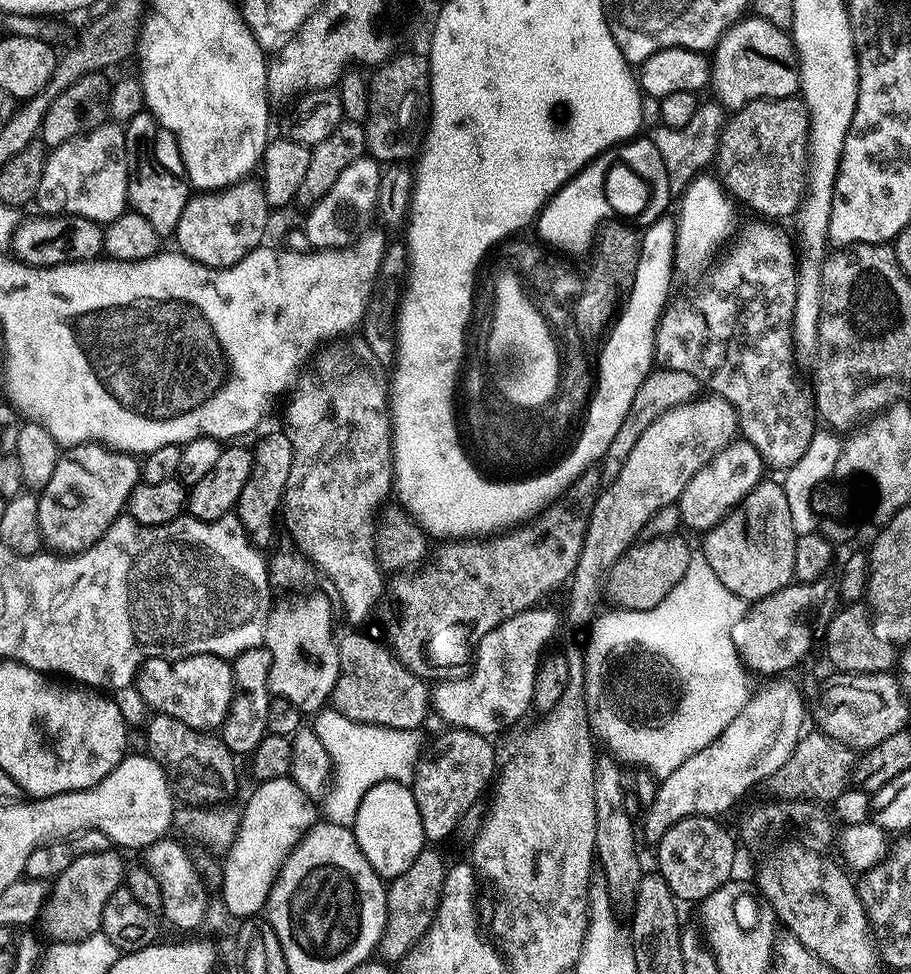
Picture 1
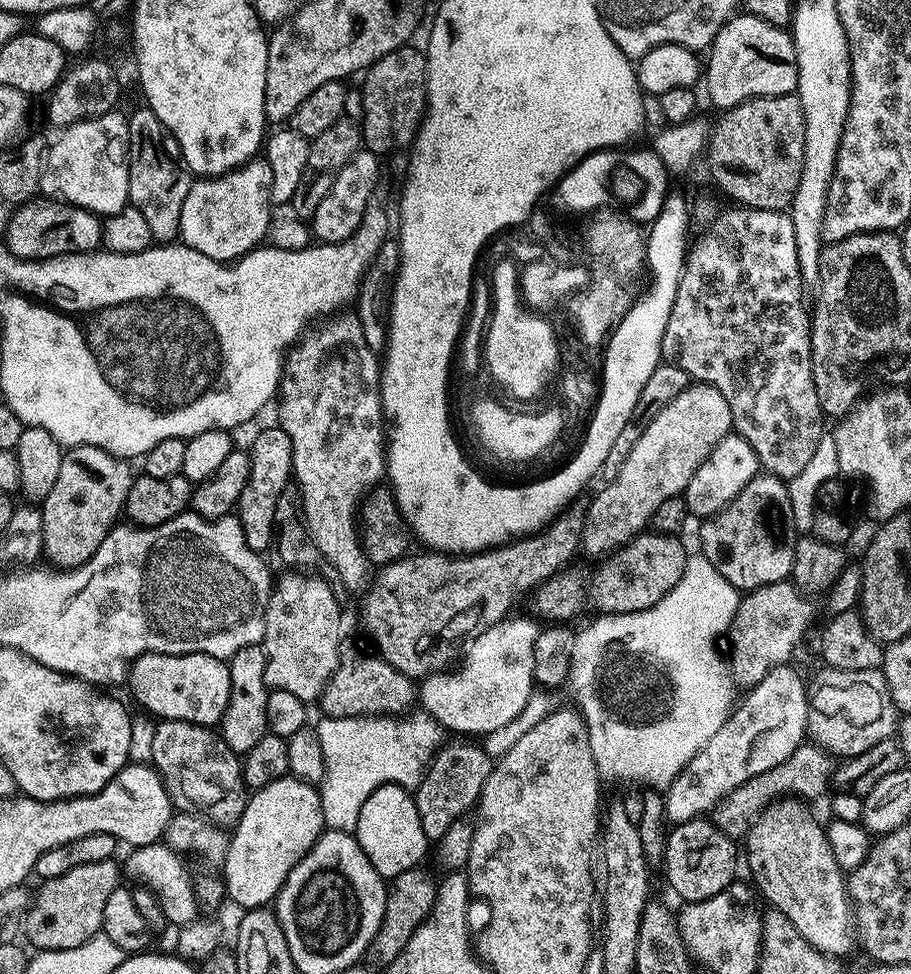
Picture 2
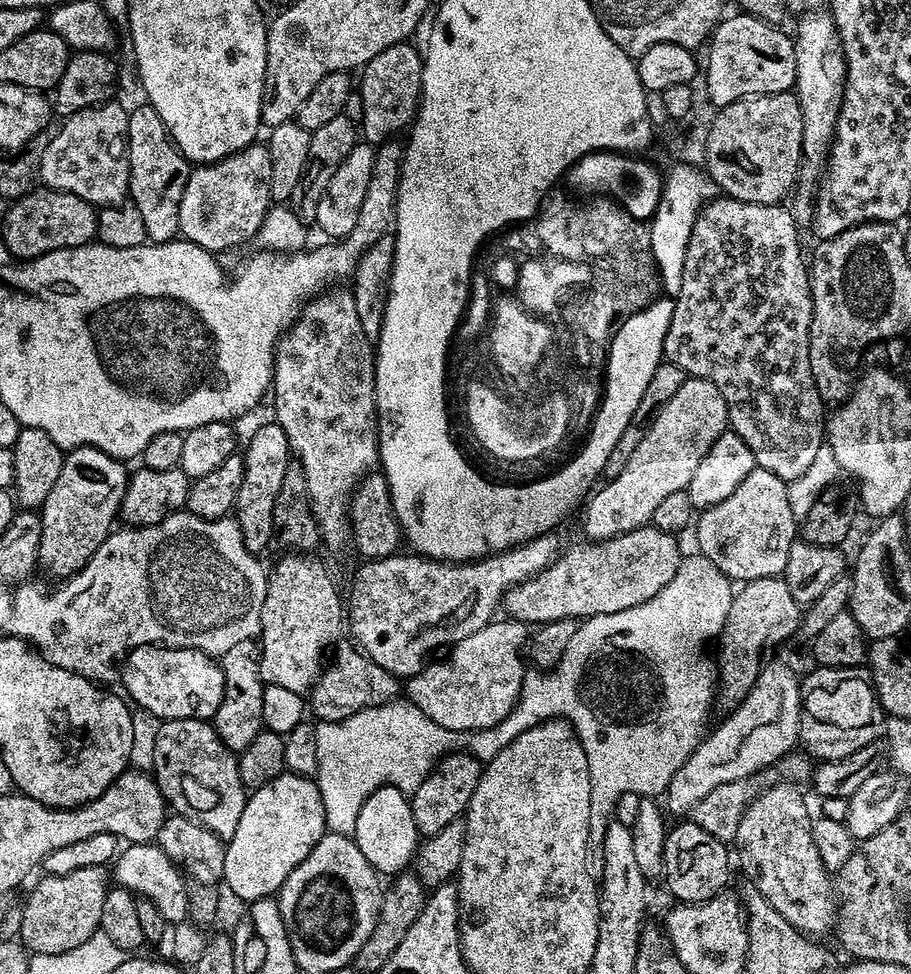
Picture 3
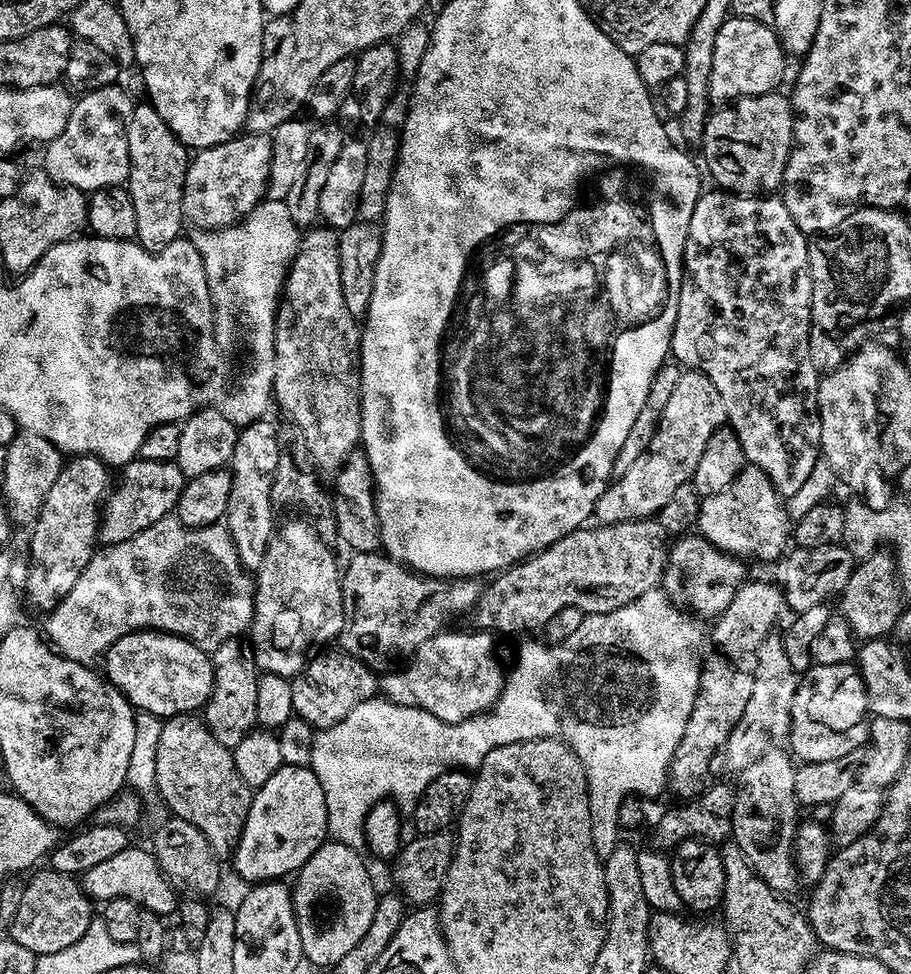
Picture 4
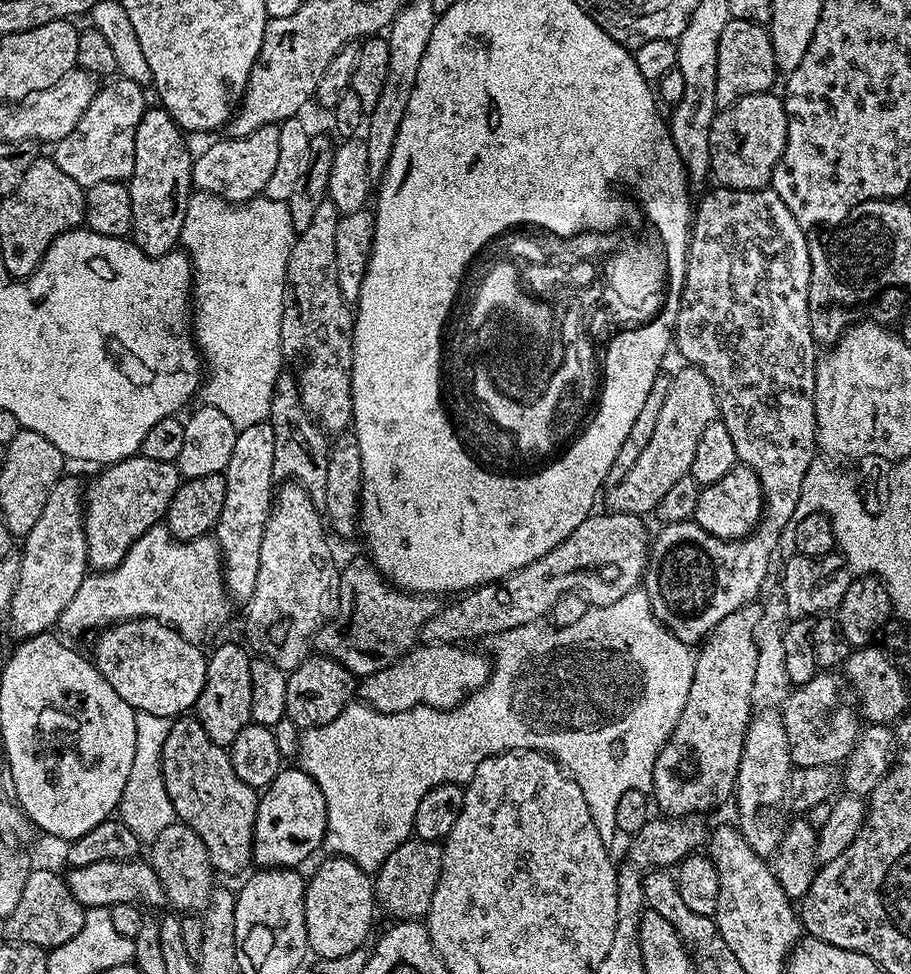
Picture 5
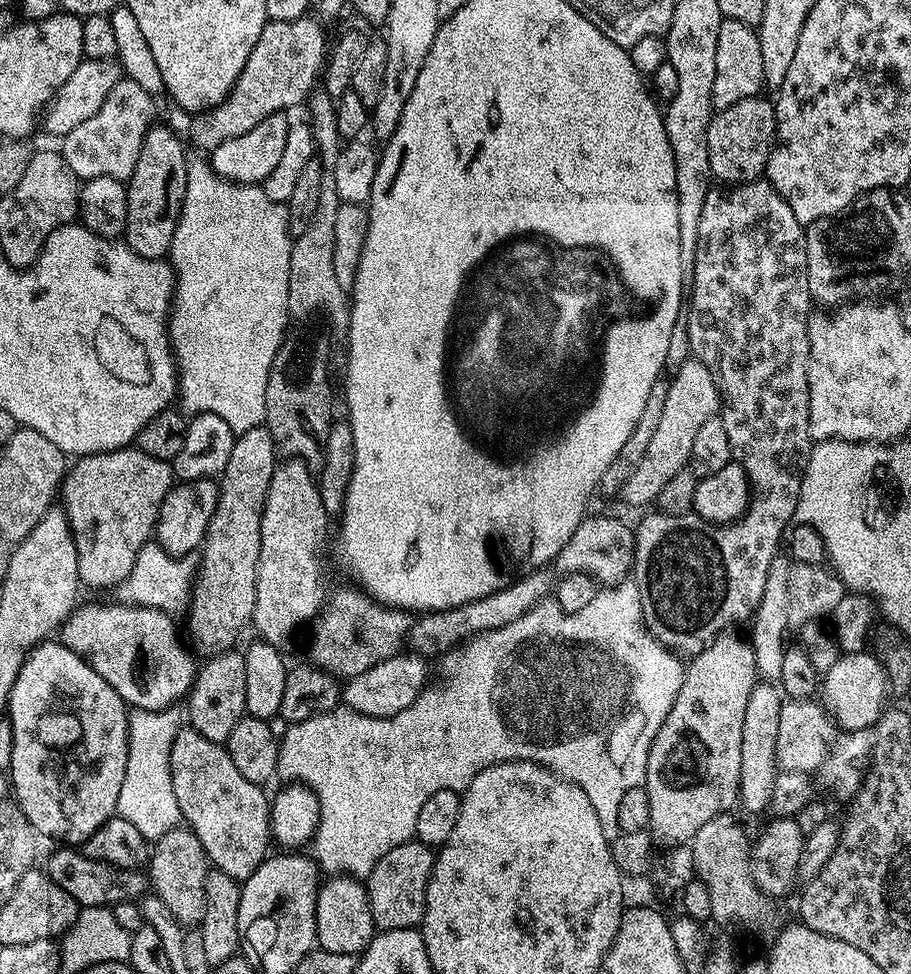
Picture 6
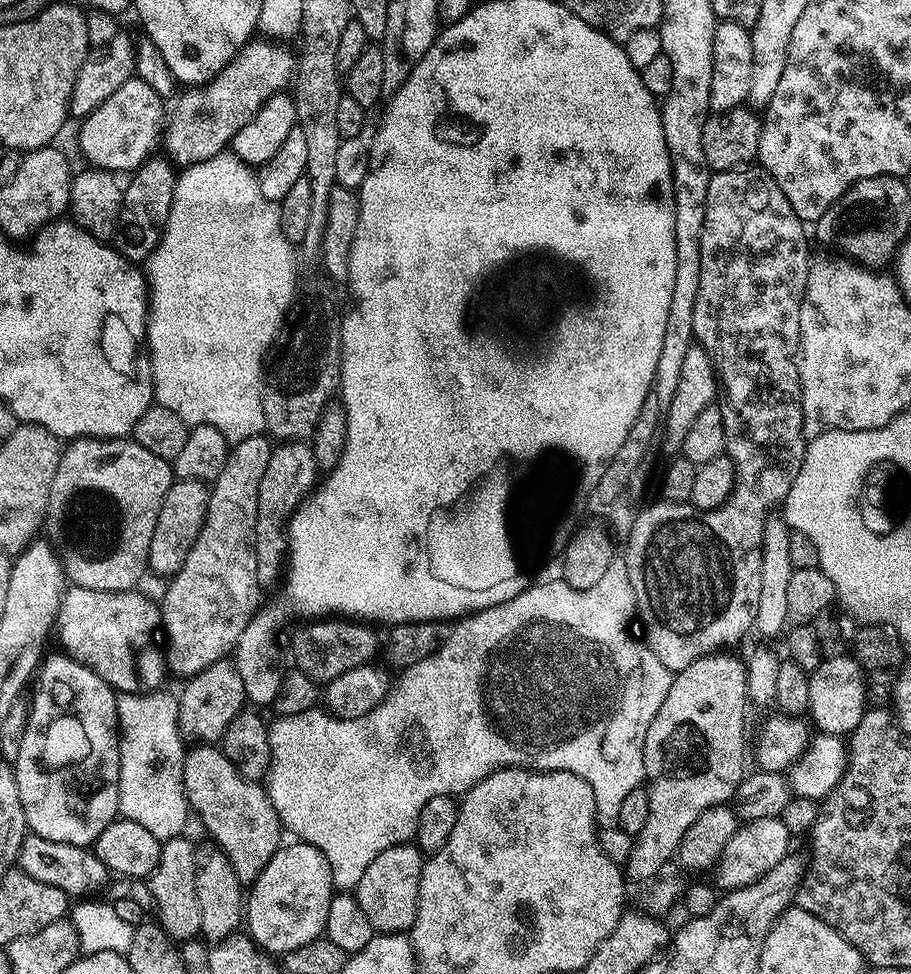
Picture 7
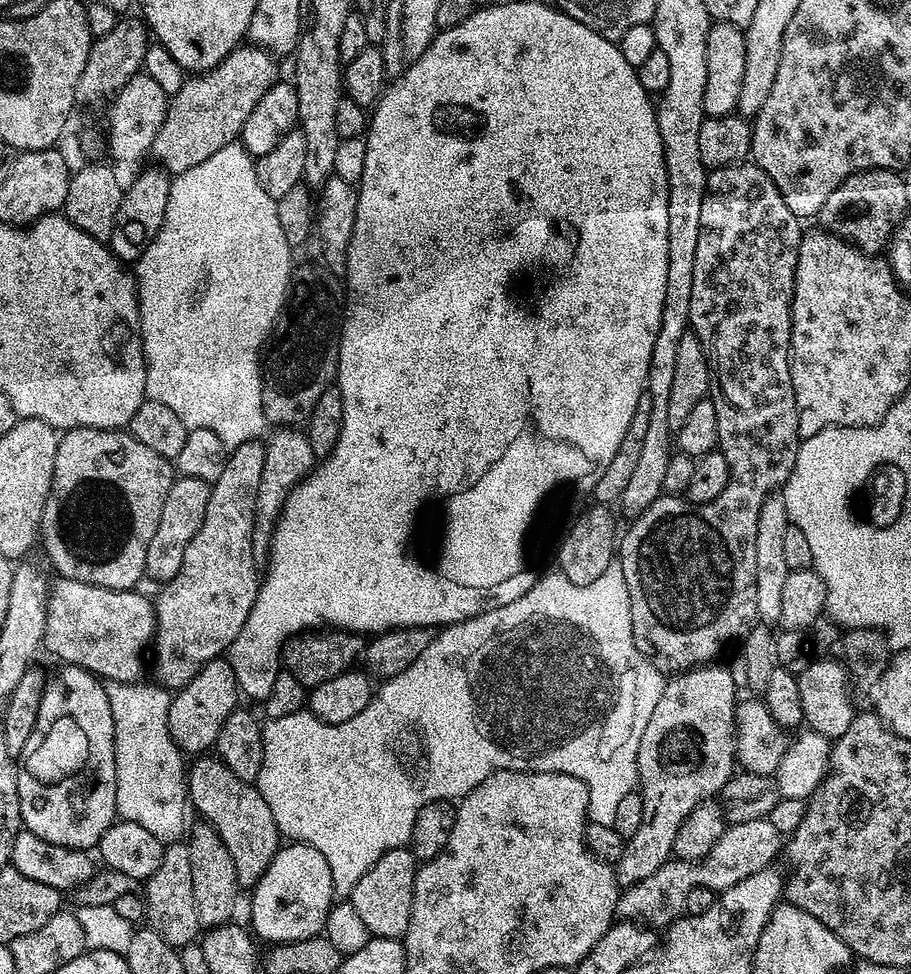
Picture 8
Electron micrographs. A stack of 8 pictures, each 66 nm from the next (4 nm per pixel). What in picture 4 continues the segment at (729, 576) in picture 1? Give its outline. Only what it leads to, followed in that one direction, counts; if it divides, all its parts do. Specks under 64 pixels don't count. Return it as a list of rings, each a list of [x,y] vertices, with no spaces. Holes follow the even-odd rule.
[[[745,463],[743,470],[734,478],[734,482],[730,482],[730,486],[726,486],[726,490],[718,490],[718,494],[710,494],[701,499],[696,528],[699,535],[709,540],[718,550],[728,553],[729,556],[747,558],[749,561],[779,561],[790,544],[790,517],[785,501],[774,490],[765,472],[749,463]]]

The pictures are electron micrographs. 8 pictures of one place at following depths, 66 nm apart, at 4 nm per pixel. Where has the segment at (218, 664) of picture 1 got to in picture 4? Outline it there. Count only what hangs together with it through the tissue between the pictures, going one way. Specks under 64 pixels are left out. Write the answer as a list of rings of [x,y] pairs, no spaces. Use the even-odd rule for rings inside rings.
[[[145,630],[126,634],[108,647],[108,651],[102,657],[103,664],[108,683],[113,684],[123,696],[128,698],[128,703],[133,709],[149,712],[161,718],[195,713],[203,709],[212,693],[214,674],[211,655],[194,642],[183,640],[180,636],[172,636],[169,632]]]

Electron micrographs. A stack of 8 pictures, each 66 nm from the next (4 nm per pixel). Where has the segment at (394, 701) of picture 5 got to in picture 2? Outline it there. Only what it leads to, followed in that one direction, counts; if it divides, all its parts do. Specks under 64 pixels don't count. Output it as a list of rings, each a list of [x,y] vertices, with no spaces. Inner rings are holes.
[[[516,615],[499,620],[494,626],[482,630],[482,634],[467,641],[457,672],[435,672],[433,676],[423,677],[419,681],[419,707],[424,707],[421,709],[441,729],[448,731],[449,728],[452,734],[483,738],[489,732],[502,730],[502,726],[523,717],[524,707],[534,689],[534,642],[538,642],[542,628],[530,617]]]

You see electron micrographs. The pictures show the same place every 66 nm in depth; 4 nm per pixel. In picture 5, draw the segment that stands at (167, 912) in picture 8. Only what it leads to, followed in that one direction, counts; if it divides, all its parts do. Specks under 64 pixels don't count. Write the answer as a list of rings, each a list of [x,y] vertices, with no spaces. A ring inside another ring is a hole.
[[[173,822],[166,826],[166,830],[162,830],[162,834],[158,834],[158,838],[150,842],[149,848],[152,849],[148,856],[146,852],[146,860],[151,864],[154,874],[158,874],[158,882],[162,882],[165,901],[169,905],[173,904],[177,908],[173,909],[180,914],[203,913],[208,907],[214,887],[214,869],[202,838],[198,838],[190,826]]]

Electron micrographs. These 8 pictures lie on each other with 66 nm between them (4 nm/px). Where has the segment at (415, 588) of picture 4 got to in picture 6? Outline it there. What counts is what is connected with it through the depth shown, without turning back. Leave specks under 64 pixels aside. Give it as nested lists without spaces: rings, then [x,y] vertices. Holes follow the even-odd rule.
[[[344,588],[333,596],[331,593],[320,615],[312,621],[312,633],[308,636],[307,659],[312,667],[337,678],[357,676],[397,655],[405,647],[413,621],[405,609],[380,604],[367,592],[352,588]]]

